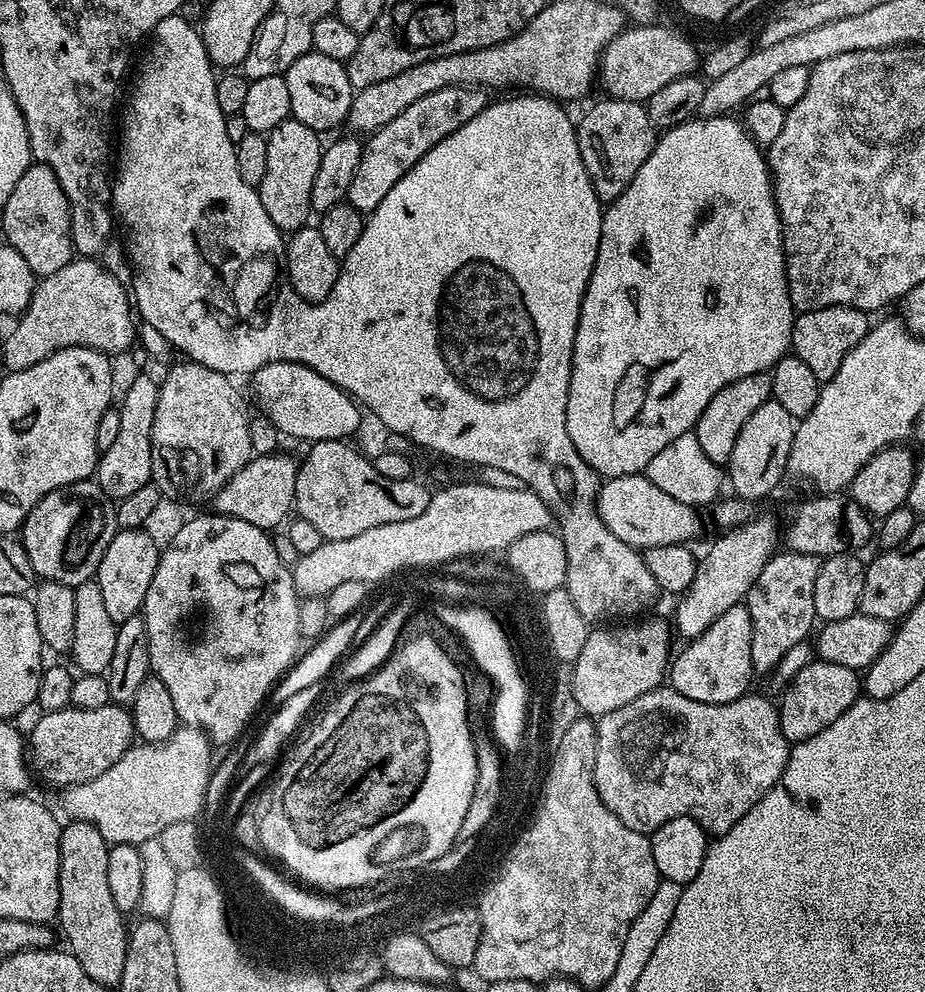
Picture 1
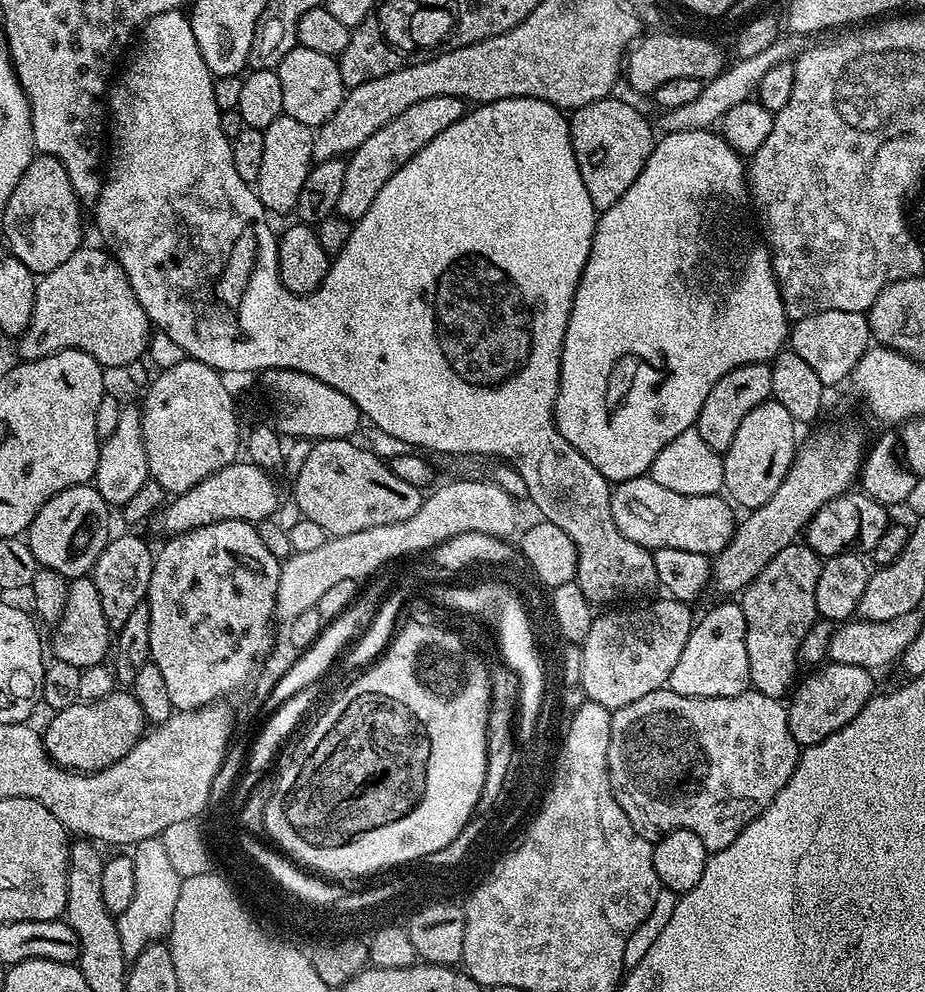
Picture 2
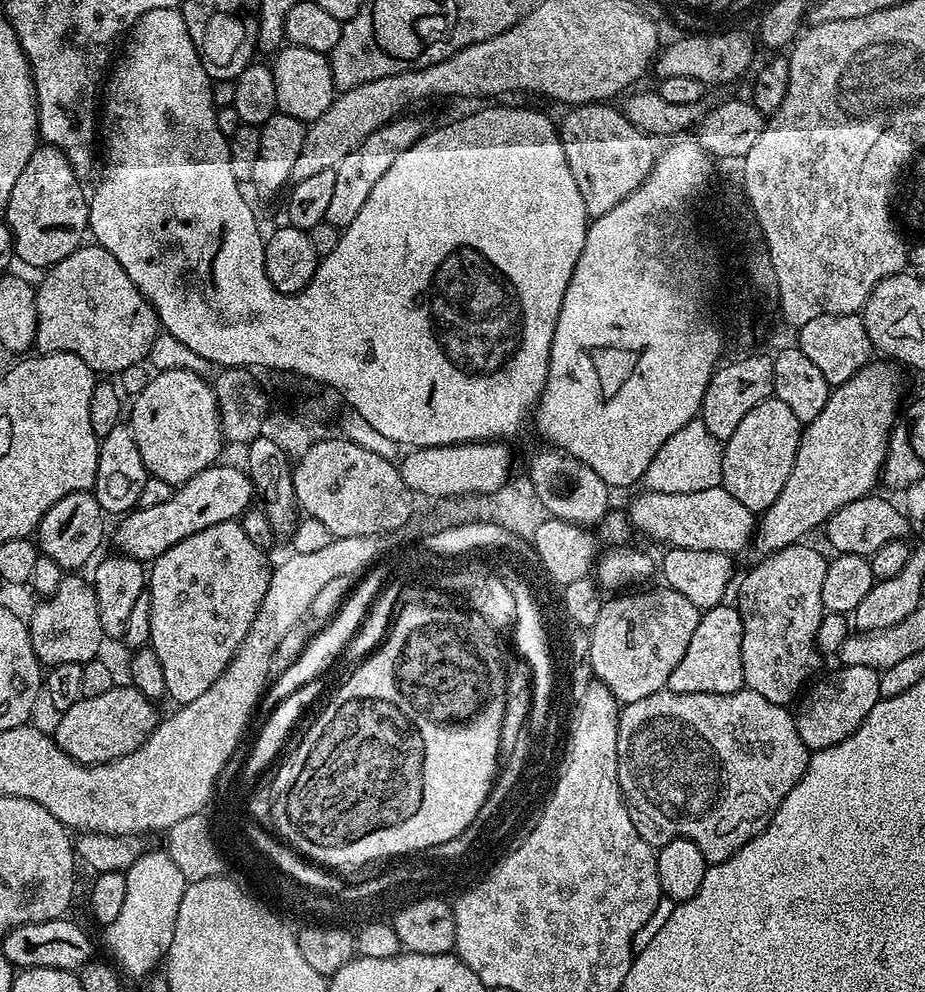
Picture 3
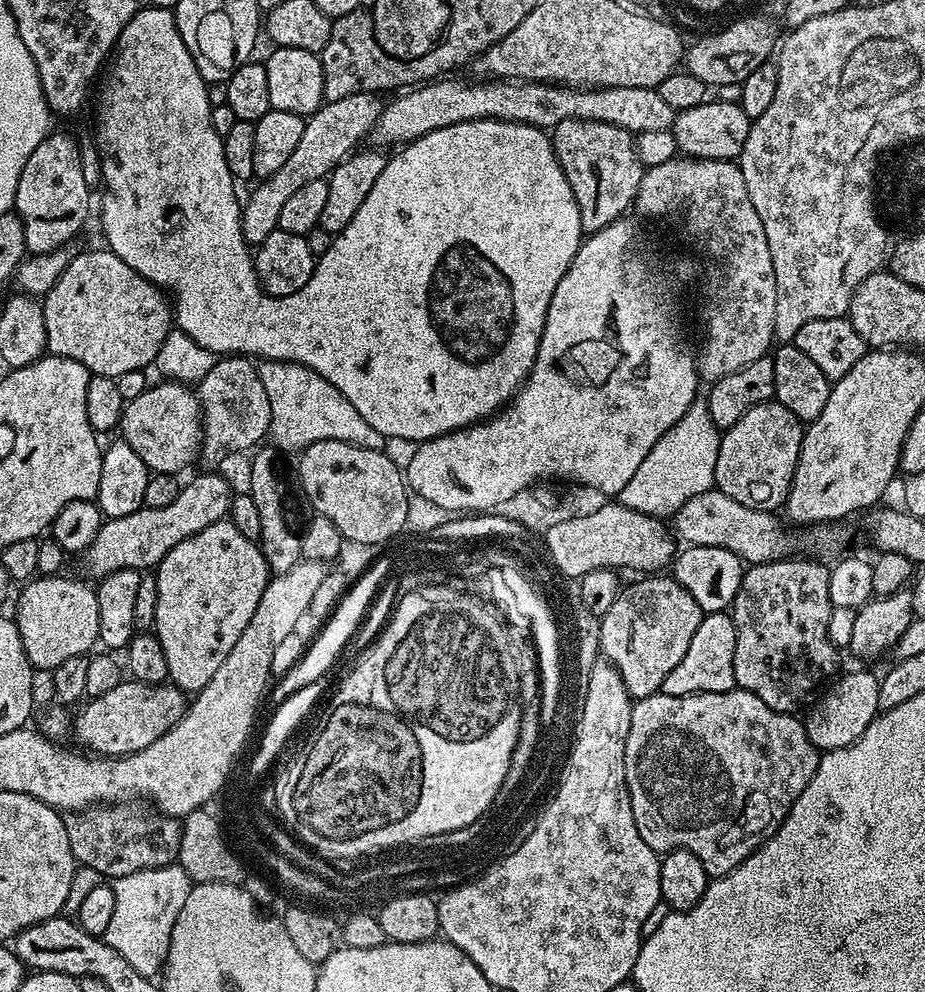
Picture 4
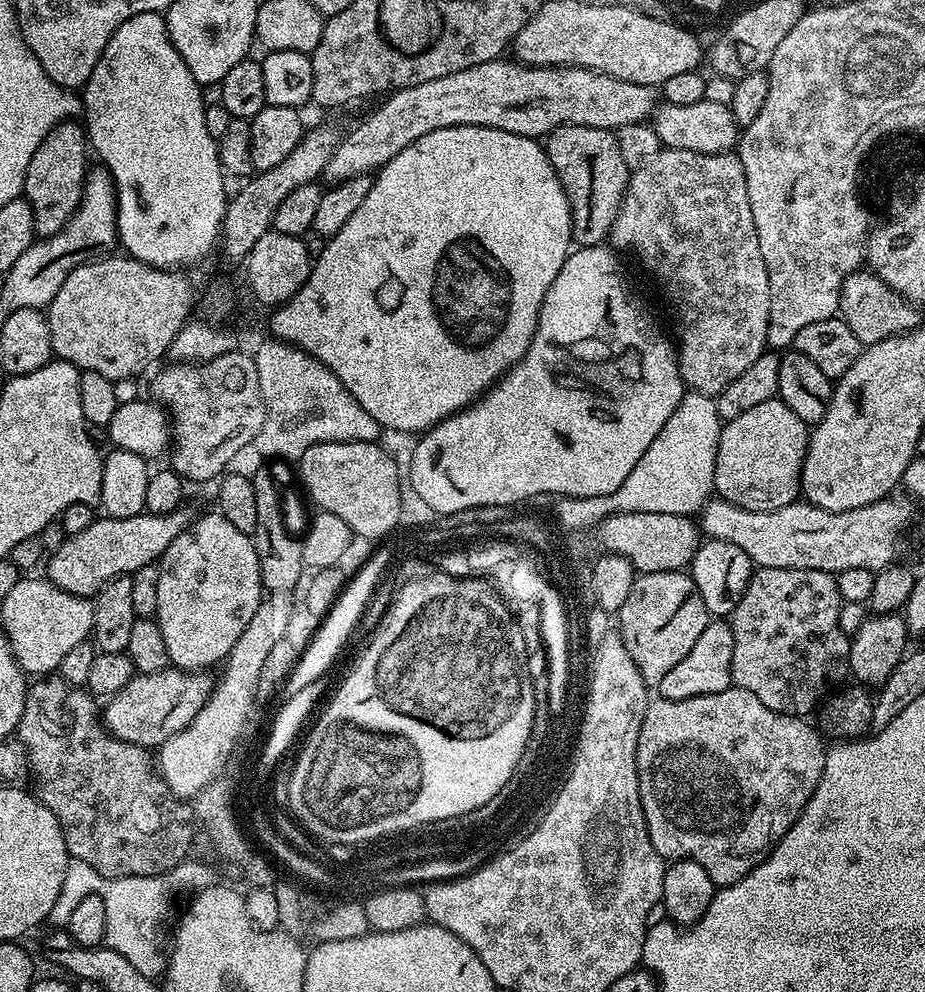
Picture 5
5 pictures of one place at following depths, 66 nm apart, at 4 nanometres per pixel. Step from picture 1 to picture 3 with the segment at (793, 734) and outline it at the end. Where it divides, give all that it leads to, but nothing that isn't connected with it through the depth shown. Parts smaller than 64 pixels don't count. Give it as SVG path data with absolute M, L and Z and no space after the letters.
M850 665L839 667L838 671L822 679L812 690L810 688L799 701L801 704L795 718L802 742L813 752L844 741L865 721L882 698L880 690L879 669Z

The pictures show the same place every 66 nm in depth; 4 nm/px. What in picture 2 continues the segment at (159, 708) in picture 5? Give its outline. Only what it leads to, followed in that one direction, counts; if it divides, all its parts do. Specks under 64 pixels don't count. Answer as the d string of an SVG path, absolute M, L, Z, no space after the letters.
M117 690L101 700L78 702L51 717L48 729L43 729L42 739L48 757L60 767L74 772L101 772L114 766L118 758L130 754L145 735L146 721L142 706L132 697L131 691Z

